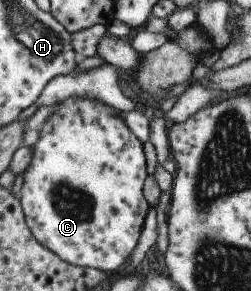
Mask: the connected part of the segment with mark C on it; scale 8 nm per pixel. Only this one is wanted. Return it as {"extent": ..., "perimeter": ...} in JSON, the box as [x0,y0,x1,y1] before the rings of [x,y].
{"extent":[19,96,150,272],"perimeter":[[[72,96],[72,98],[62,100],[58,103],[58,108],[52,110],[52,116],[48,118],[48,122],[42,126],[40,138],[38,138],[36,144],[32,145],[32,162],[28,164],[28,168],[23,172],[23,177],[19,201],[21,202],[26,224],[36,240],[40,241],[40,244],[43,244],[68,264],[96,268],[102,270],[102,272],[119,272],[120,268],[130,259],[130,254],[134,252],[134,248],[138,244],[138,238],[140,238],[140,232],[142,232],[144,219],[148,214],[150,205],[146,202],[143,191],[147,177],[143,143],[124,124],[124,120],[118,116],[118,110],[104,104],[104,102],[96,102],[92,98]]]}

